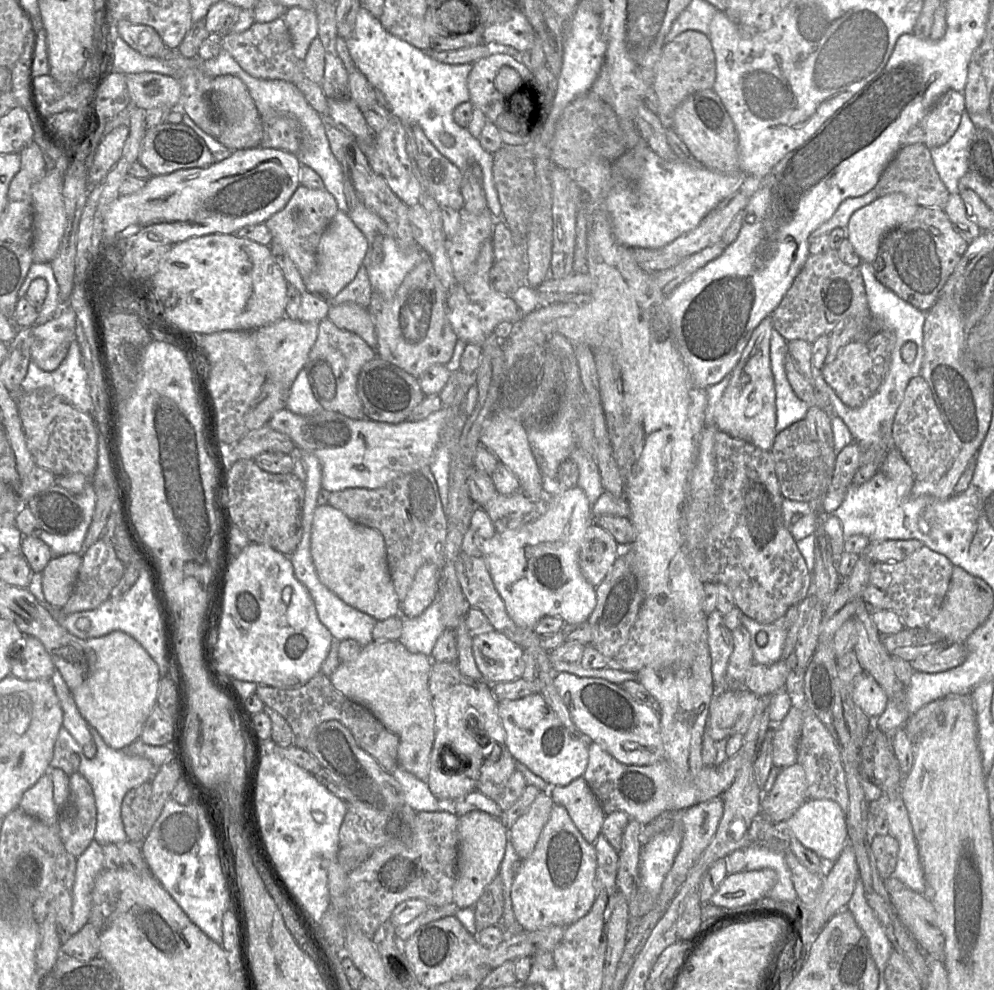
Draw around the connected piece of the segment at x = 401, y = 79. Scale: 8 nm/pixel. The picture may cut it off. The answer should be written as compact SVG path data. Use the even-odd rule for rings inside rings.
M364 6L357 13L352 35L345 40L356 68L381 94L391 114L406 126L418 124L438 152L460 170L464 171L472 164L480 167L488 209L496 219L502 219L501 204L492 174L493 154L482 148L479 139L473 137L468 128L459 126L453 119L456 106L469 101L467 79L473 63L446 64L433 59L426 51L387 32L380 19L371 15ZM443 133L454 139L451 146L441 142L440 135Z

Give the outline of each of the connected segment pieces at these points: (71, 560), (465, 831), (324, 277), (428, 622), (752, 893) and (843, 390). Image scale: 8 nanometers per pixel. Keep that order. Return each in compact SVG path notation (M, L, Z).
M78 553L53 557L43 570L42 589L48 603L62 608L71 597L82 563Z
M471 811L458 821L457 878L453 887L453 901L458 908L473 908L484 888L498 874L508 843L508 830L500 818L482 811Z
M340 210L324 231L318 244L316 266L305 281L305 289L312 295L330 301L356 276L363 265L368 249L367 240L348 215Z
M437 600L419 616L409 618L401 614L403 619L402 633L398 639L407 650L412 653L422 653L432 657L433 648L446 629L440 612L440 604Z
M768 868L727 874L710 903L728 909L749 905L766 897L776 882L776 872Z
M880 331L867 342L851 341L843 346L834 361L825 364L821 374L839 399L848 407L862 406L881 386L889 370L894 345L889 331Z

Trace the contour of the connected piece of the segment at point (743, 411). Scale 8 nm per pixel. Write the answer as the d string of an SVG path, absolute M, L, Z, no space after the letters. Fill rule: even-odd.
M767 316L754 329L742 355L730 373L729 383L716 407L715 426L731 436L770 451L776 430L775 385L770 362L772 317Z

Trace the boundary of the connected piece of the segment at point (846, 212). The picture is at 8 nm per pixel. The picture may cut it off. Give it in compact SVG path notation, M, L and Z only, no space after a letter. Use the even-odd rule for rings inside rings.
M875 190L853 198L845 199L837 208L832 217L811 232L808 237L809 244L823 234L829 234L835 228L846 228L851 215L858 209L872 203L878 198Z

